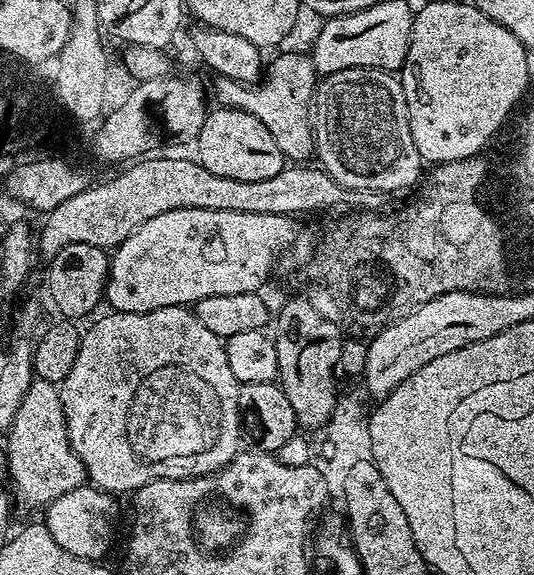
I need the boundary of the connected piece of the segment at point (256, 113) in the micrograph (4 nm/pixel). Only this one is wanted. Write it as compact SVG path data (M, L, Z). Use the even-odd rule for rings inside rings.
M288 51L267 64L259 83L246 84L217 78L216 103L222 107L236 107L250 113L270 129L278 149L288 161L308 161L314 155L312 113L318 82L318 72L307 54Z

